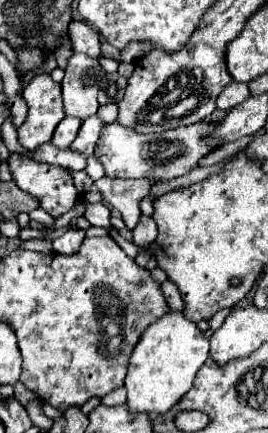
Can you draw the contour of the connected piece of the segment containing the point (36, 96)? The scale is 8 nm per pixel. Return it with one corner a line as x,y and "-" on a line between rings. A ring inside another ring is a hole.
37,75
23,91
23,99
29,105
27,121
17,129
19,143
25,149
37,149
41,143
53,137
55,127
65,117
61,85
51,75

